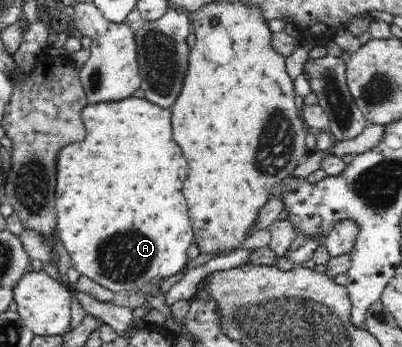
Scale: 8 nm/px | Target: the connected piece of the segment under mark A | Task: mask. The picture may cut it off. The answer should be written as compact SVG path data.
M128 97L117 101L104 101L88 103L82 110L81 115L86 127L84 140L72 142L68 146L60 149L57 156L56 170L57 183L55 186L55 204L58 214L58 236L66 251L70 254L72 267L80 272L82 276L90 278L93 282L100 284L105 290L112 292L122 292L122 290L138 291L142 290L144 284L161 278L165 280L181 272L187 264L188 248L194 242L194 230L192 222L188 217L188 204L184 202L182 194L182 182L188 172L188 164L182 156L180 146L172 140L172 120L170 120L170 110L160 108L160 105L150 102L146 98Z

